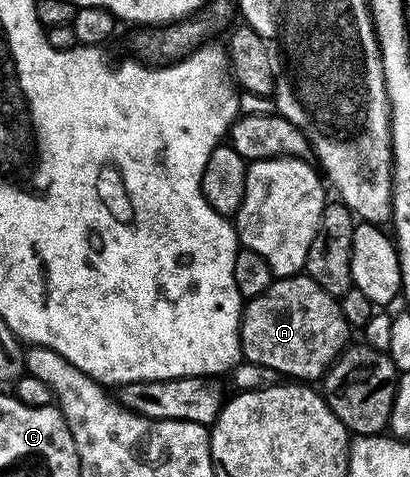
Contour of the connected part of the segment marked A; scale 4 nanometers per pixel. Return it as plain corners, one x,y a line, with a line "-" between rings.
300,272
290,278
275,278
265,292
250,299
244,305
239,320
239,348
242,357
254,366
264,366
274,370
276,375
288,374
291,380
322,379
331,363
343,353
348,345
349,327
343,319
340,303
308,278
306,273

